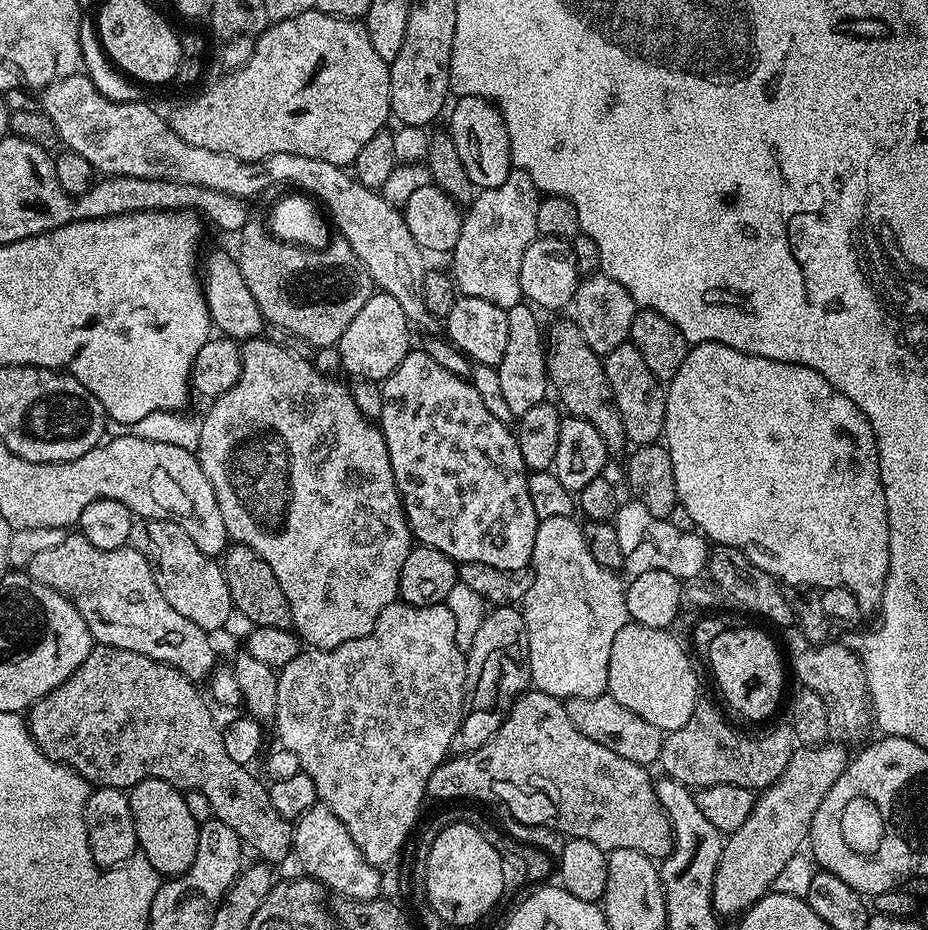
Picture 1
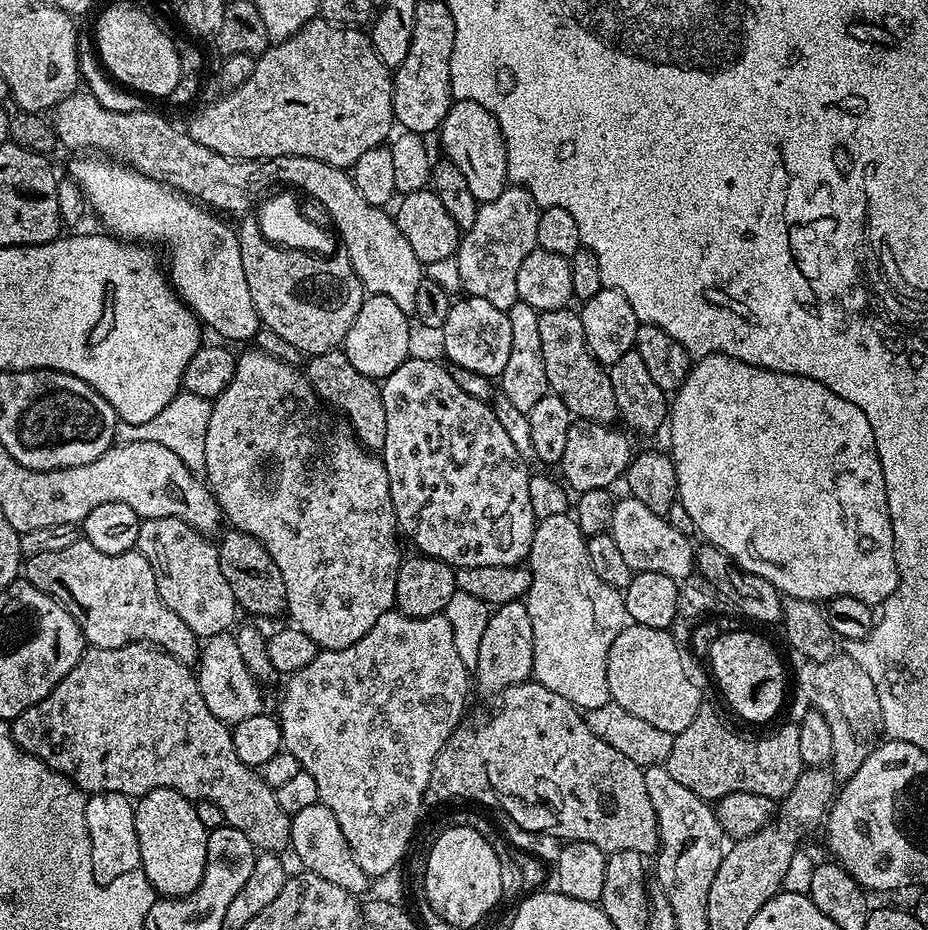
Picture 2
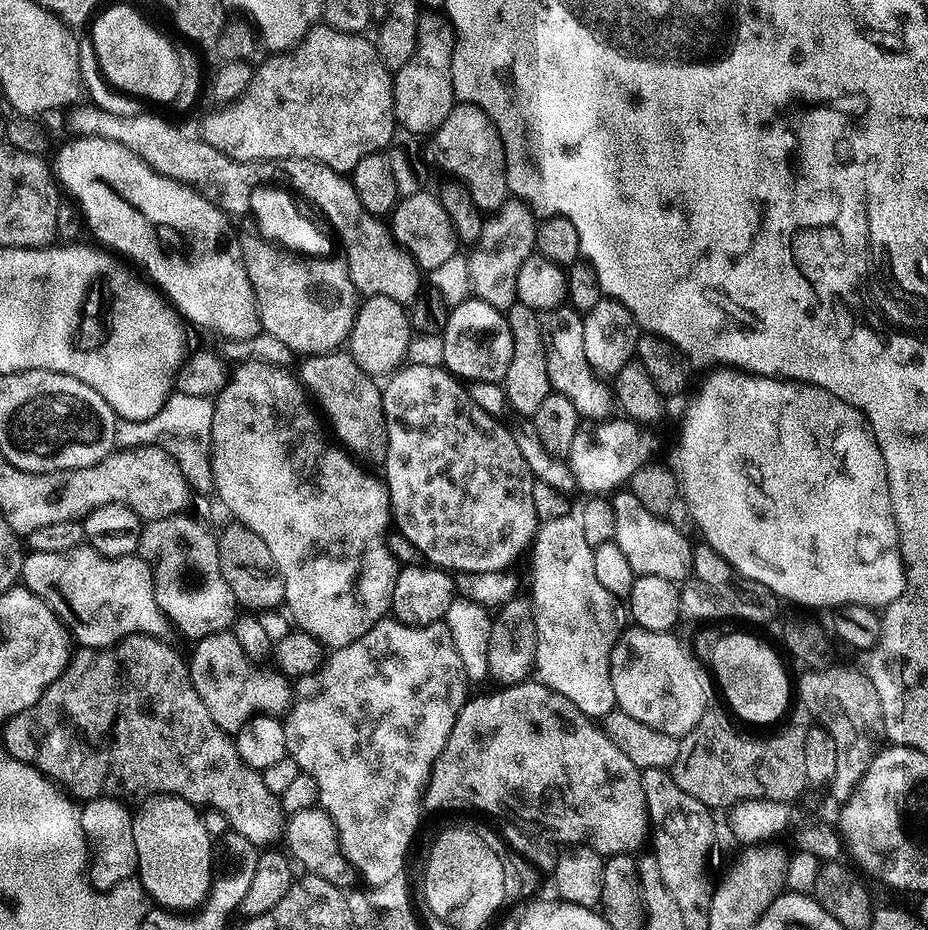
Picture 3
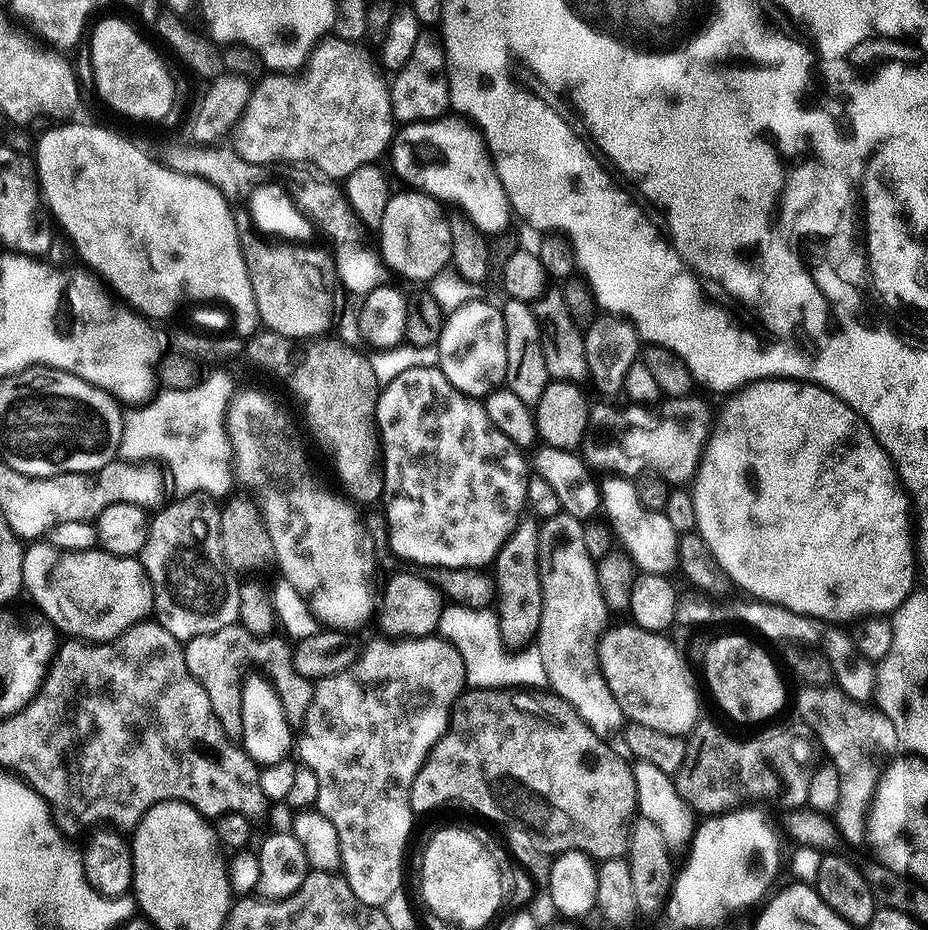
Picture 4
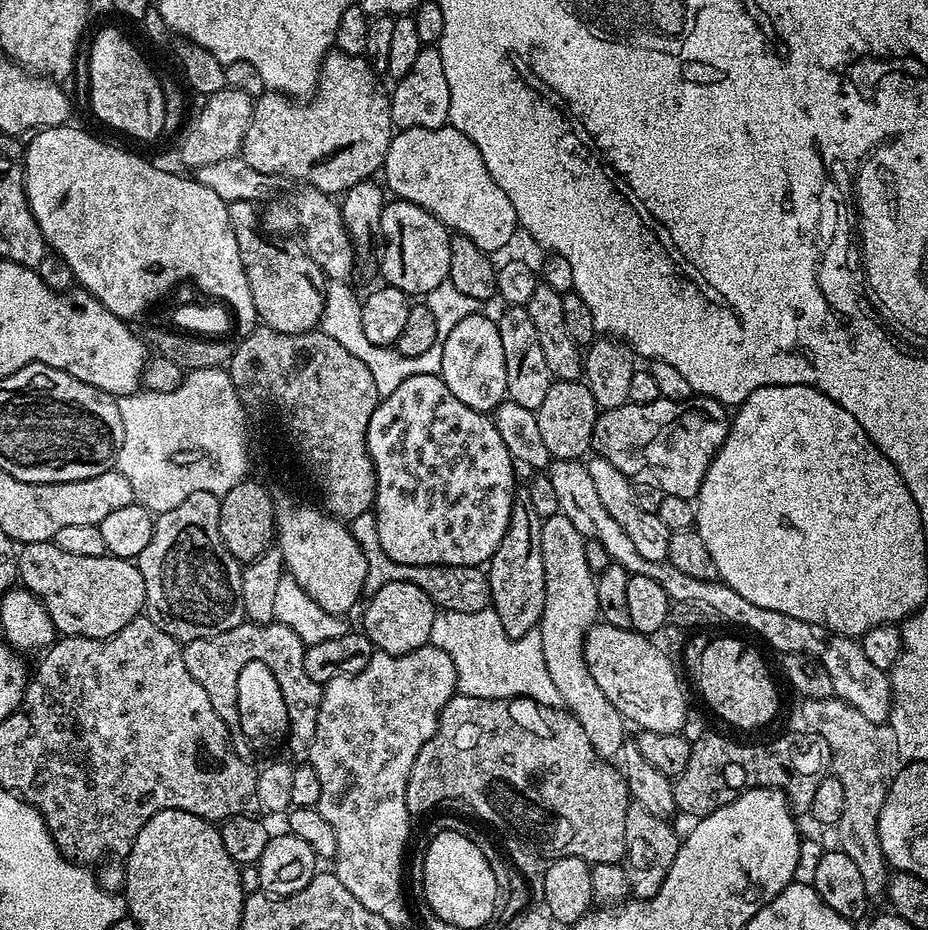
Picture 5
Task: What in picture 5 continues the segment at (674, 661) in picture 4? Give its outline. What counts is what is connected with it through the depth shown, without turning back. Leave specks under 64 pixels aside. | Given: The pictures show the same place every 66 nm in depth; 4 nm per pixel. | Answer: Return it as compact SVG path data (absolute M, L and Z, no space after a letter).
M597 622L584 641L584 657L598 690L610 698L625 721L633 720L637 729L646 732L680 732L688 716L688 696L680 681L681 673L678 668L676 673L671 658L648 640L643 632Z

